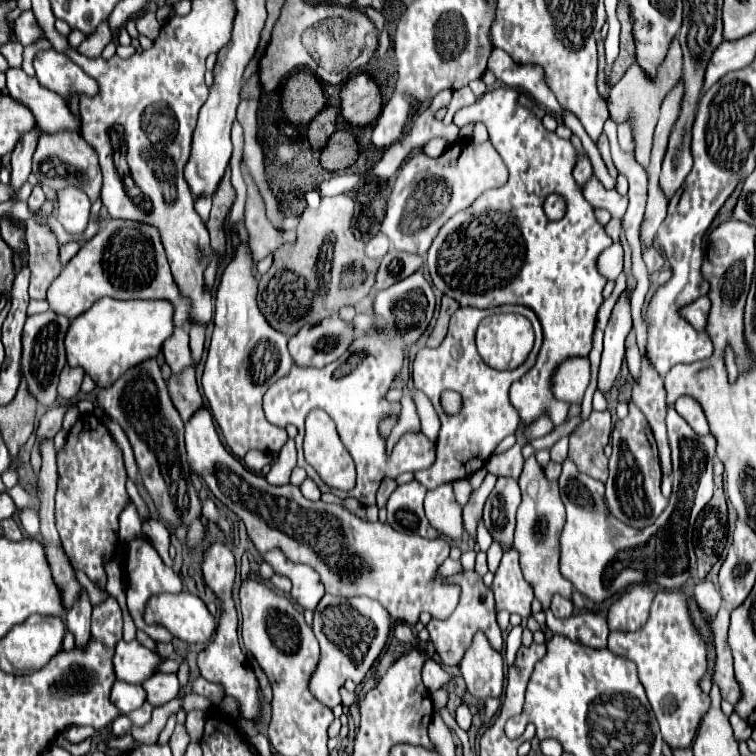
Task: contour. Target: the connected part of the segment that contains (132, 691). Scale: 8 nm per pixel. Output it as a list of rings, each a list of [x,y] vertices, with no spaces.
[[[115,681],[113,691],[111,691],[111,701],[121,713],[129,713],[139,709],[145,703],[145,689],[141,685],[131,685],[131,683],[121,683]]]

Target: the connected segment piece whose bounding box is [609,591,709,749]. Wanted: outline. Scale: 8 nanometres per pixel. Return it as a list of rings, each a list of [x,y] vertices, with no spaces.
[[[659,591],[647,623],[639,631],[613,631],[609,635],[609,651],[637,665],[639,681],[643,683],[649,703],[659,719],[661,735],[671,749],[685,749],[691,745],[699,721],[709,709],[709,695],[703,695],[699,689],[699,679],[707,671],[705,647],[691,623],[687,599],[689,593],[685,591]]]

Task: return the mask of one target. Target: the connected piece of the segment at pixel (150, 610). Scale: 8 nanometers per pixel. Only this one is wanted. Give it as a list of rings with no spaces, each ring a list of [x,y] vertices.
[[[191,593],[153,595],[145,607],[149,625],[165,625],[167,631],[187,643],[207,643],[217,627],[205,603]]]

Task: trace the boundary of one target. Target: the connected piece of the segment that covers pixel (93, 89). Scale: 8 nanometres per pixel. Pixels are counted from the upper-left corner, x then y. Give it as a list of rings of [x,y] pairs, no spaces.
[[[41,51],[35,55],[35,71],[41,85],[59,93],[63,99],[71,97],[93,97],[99,91],[95,79],[85,75],[81,67],[77,67],[65,53],[59,51]]]

